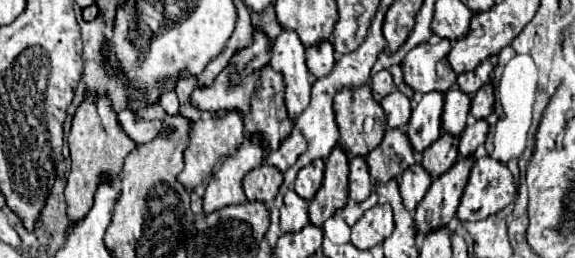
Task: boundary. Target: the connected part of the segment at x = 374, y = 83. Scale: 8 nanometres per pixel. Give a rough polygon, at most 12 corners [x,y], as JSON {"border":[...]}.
{"border":[[379,71],[371,79],[373,99],[381,103],[393,93],[391,73]]}

